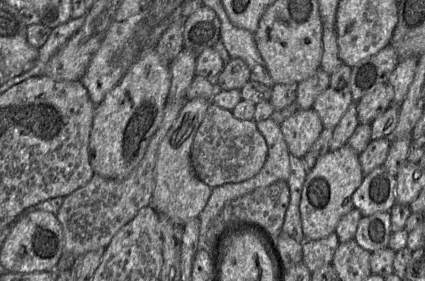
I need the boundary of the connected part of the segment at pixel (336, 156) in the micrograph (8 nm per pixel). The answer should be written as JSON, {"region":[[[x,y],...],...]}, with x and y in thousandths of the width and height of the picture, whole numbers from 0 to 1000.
{"region":[[[819,512],[772,537],[746,569],[720,619],[706,715],[711,822],[720,854],[753,854],[788,822],[800,779],[833,740],[828,694],[854,630],[845,548]]]}

